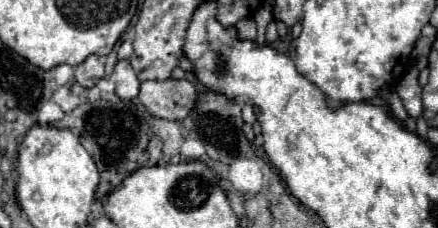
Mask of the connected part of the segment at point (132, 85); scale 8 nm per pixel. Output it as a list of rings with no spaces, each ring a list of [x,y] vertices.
[[[119,60],[117,62],[117,66],[115,66],[113,74],[111,74],[111,80],[117,84],[115,94],[119,98],[123,98],[123,100],[131,100],[131,98],[135,98],[139,94],[141,82],[139,82],[135,70],[131,68],[129,60]]]

